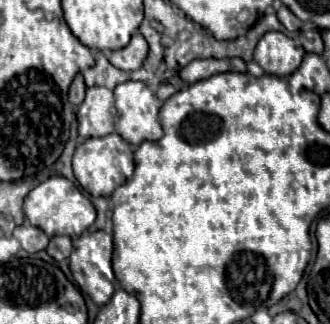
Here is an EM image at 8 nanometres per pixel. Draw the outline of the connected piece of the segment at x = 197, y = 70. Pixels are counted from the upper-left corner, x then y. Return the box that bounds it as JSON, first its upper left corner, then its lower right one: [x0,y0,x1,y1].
[180,58,230,84]

